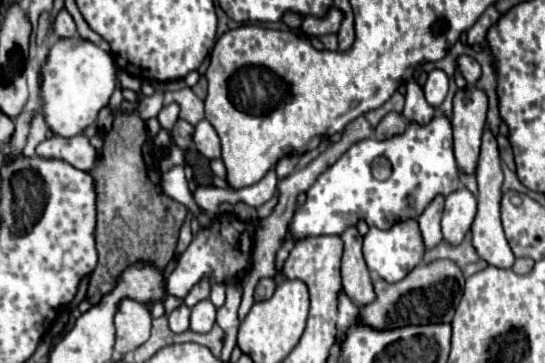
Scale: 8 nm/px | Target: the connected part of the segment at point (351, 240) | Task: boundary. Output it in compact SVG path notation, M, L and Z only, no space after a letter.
M347 228L341 234L345 242L345 252L341 260L341 278L343 278L343 292L357 304L367 306L375 298L373 280L369 274L369 268L363 260L361 244L363 238L359 236L357 228Z

